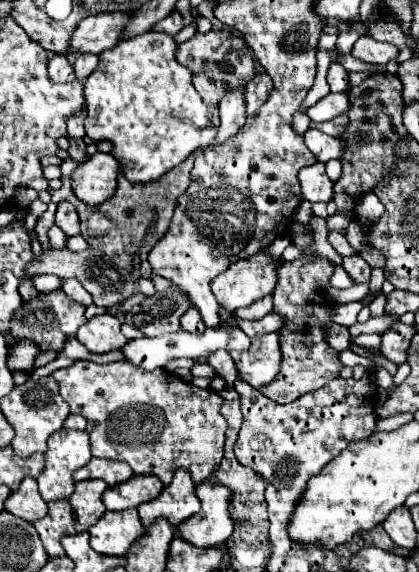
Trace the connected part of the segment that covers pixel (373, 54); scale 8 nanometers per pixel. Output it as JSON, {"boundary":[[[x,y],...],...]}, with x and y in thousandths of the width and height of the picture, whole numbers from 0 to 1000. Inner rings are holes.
{"boundary":[[[862,61],[838,89],[842,100],[876,107],[876,110],[905,110],[905,114],[919,114],[928,103],[943,103],[947,93],[952,93],[952,86],[943,79],[895,72],[881,61]]]}

